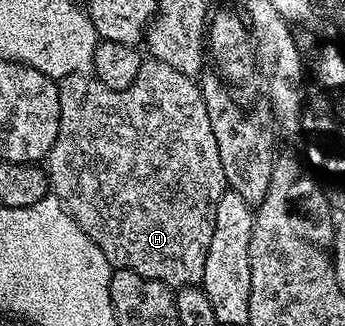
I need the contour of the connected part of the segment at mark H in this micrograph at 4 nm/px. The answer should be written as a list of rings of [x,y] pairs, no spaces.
[[[145,59],[138,70],[138,76],[130,86],[121,92],[110,90],[110,86],[102,86],[91,75],[75,72],[62,77],[58,82],[60,90],[60,121],[58,122],[58,138],[54,138],[54,146],[46,157],[46,171],[51,195],[56,196],[64,204],[64,209],[78,222],[78,226],[106,254],[113,269],[125,268],[134,270],[134,274],[142,274],[142,278],[157,280],[175,290],[184,284],[199,285],[206,270],[206,254],[210,246],[210,238],[214,238],[214,214],[218,206],[218,198],[226,191],[224,167],[218,154],[218,138],[214,138],[214,130],[210,126],[210,114],[206,114],[206,102],[200,93],[200,85],[193,77],[178,74],[174,66],[166,66],[161,60]]]

